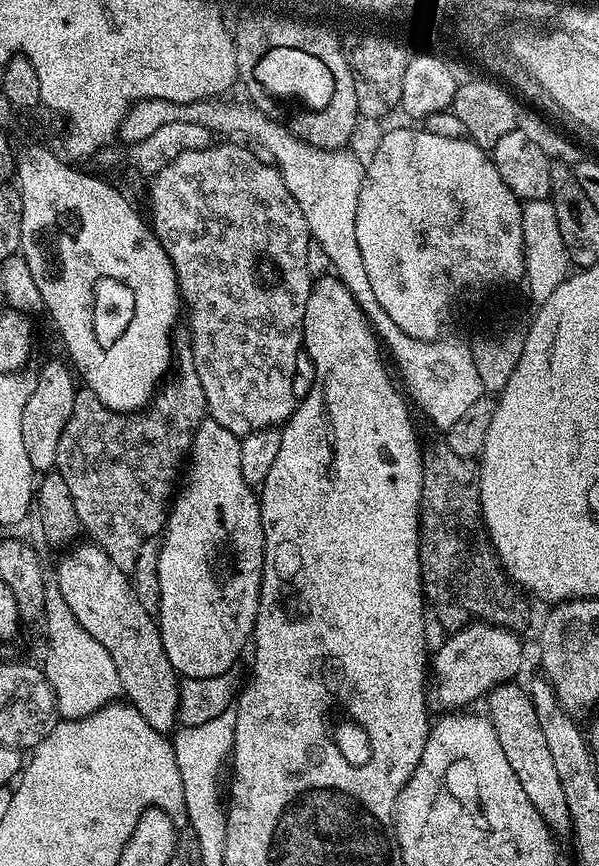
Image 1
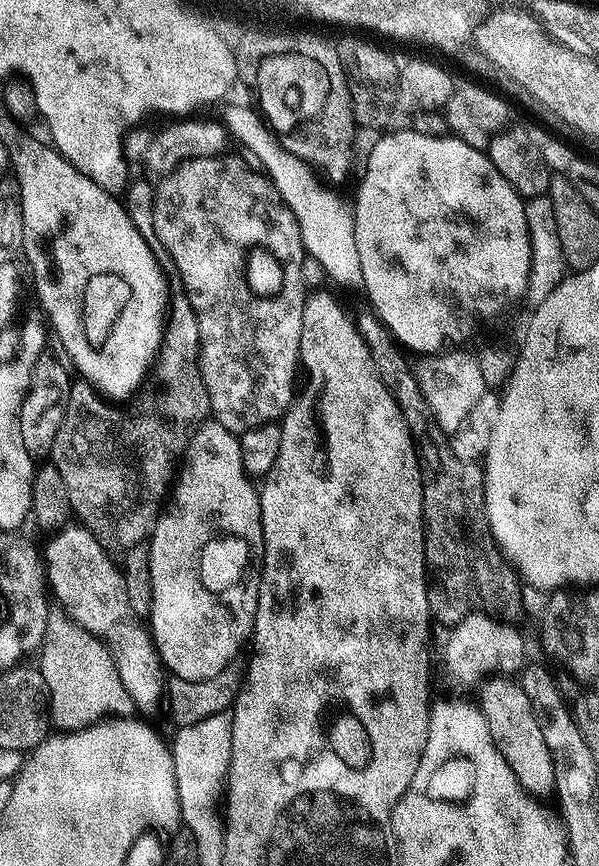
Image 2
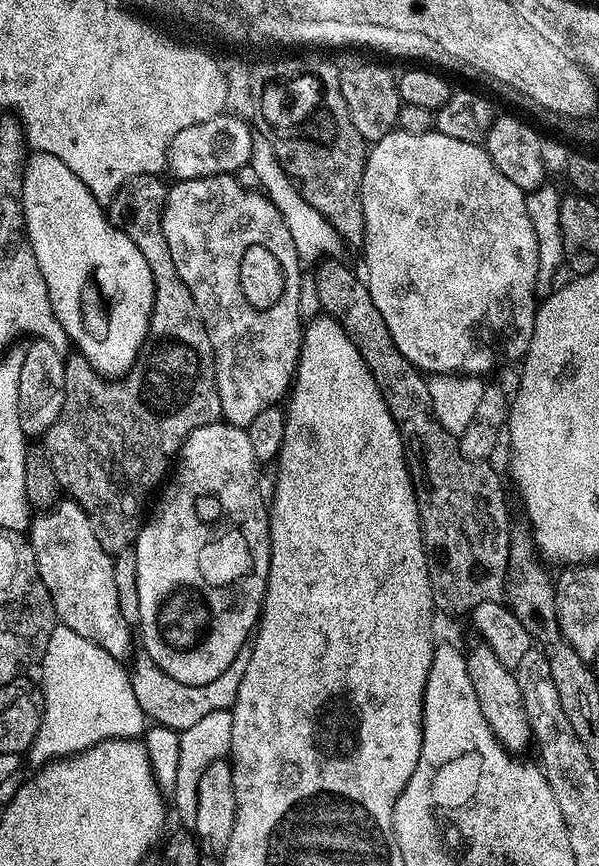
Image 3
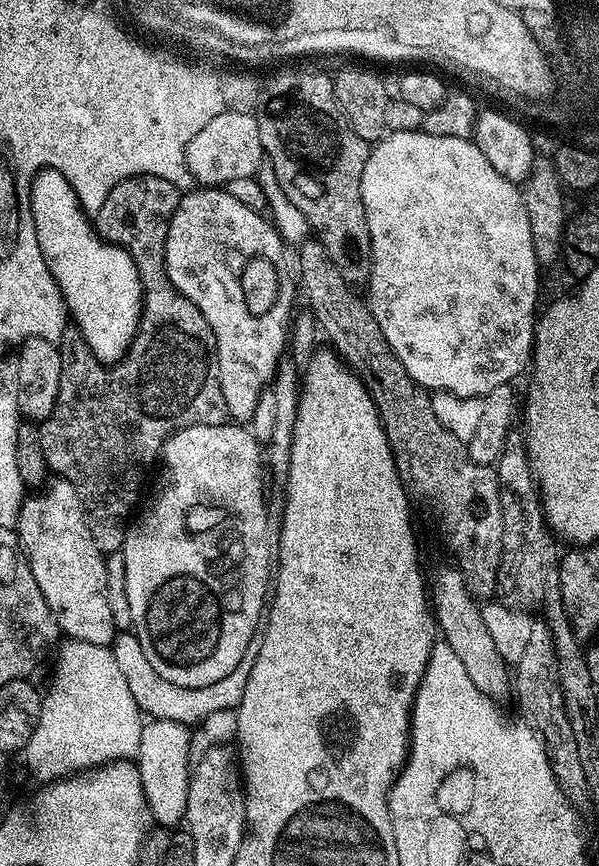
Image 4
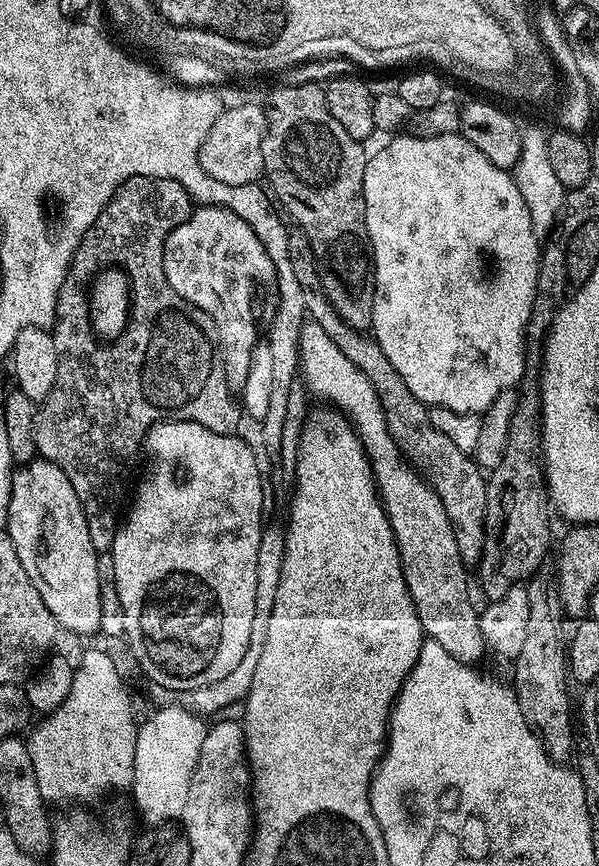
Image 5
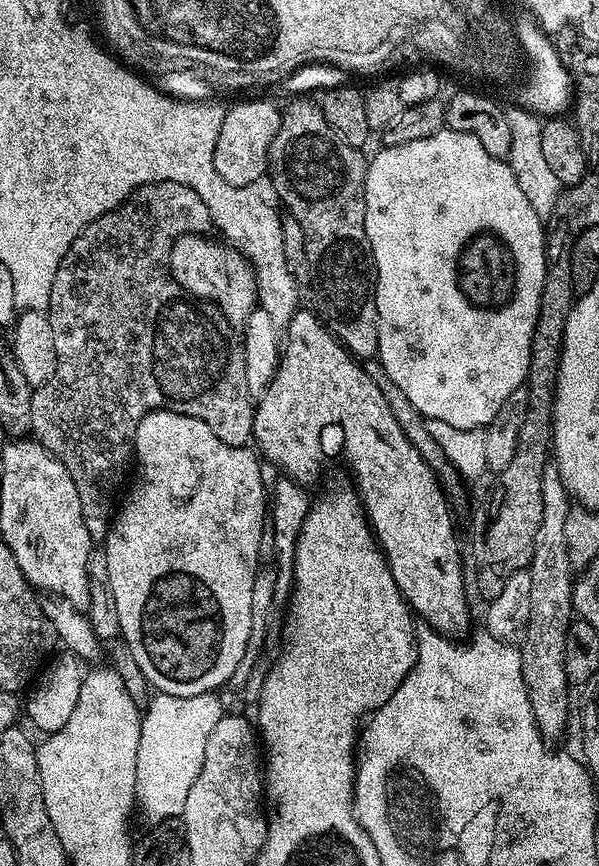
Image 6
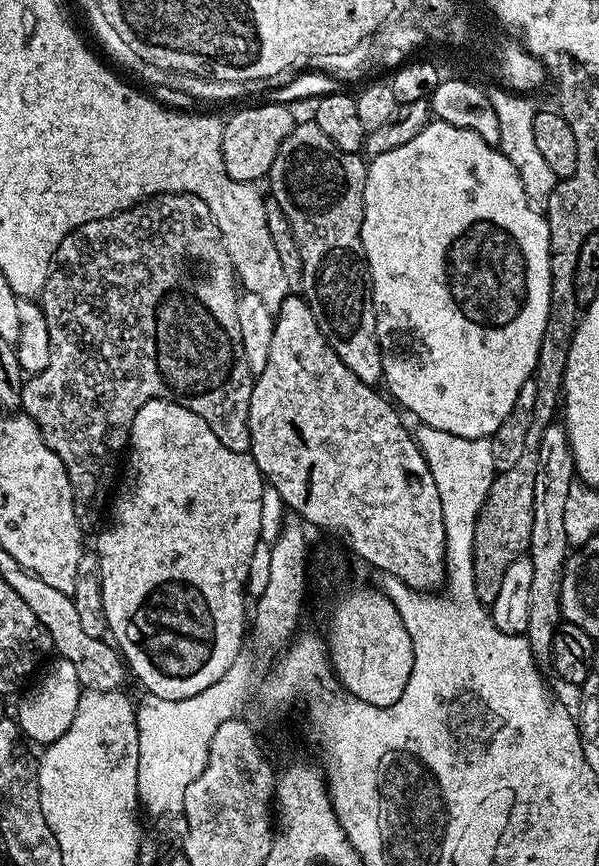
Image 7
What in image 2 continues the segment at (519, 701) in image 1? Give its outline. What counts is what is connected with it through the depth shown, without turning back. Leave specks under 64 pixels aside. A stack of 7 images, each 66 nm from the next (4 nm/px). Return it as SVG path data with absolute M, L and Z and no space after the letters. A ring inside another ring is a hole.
M492 674L479 685L478 691L478 707L486 718L486 726L490 726L490 738L498 746L502 758L506 758L510 770L514 770L520 784L537 797L551 797L556 791L554 764L550 758L550 750L546 750L538 718L534 718L532 699L528 697L526 690L522 690L519 679L508 674Z

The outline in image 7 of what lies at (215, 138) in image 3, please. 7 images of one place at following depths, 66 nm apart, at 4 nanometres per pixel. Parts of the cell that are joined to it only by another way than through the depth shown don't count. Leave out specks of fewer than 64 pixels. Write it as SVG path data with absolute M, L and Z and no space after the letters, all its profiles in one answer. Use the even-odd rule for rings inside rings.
M262 102L257 108L244 108L224 120L222 162L226 162L226 174L230 174L230 178L250 184L267 177L278 146L282 146L284 139L292 133L292 111L291 107L282 104Z

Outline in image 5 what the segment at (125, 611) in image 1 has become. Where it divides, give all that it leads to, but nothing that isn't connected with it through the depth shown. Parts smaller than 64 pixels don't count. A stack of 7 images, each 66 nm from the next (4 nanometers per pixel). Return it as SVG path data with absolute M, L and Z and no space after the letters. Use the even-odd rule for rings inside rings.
M37 458L19 465L12 473L12 489L8 503L8 537L14 542L22 570L30 574L34 590L42 594L42 602L54 614L57 625L68 632L88 636L100 632L102 598L98 582L98 553L90 542L86 514L70 478L58 465Z

